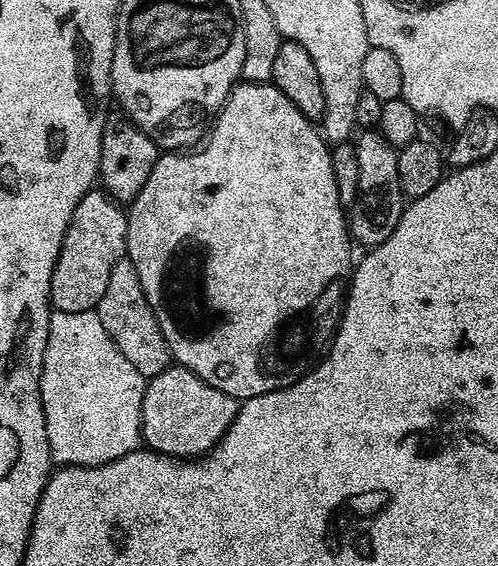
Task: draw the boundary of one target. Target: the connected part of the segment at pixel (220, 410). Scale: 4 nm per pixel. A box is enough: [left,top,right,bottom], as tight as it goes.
[142,364,239,460]

